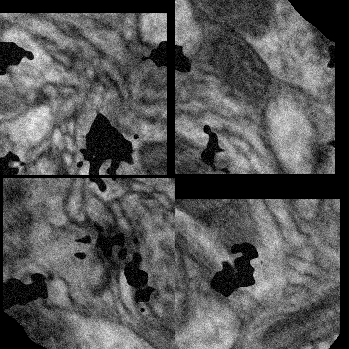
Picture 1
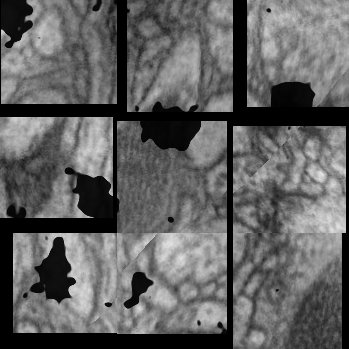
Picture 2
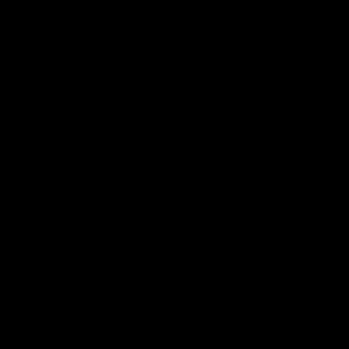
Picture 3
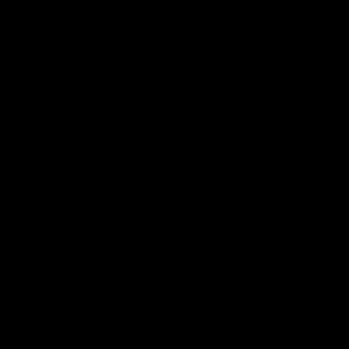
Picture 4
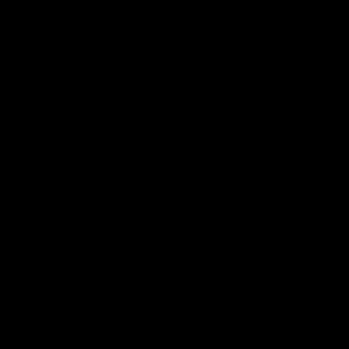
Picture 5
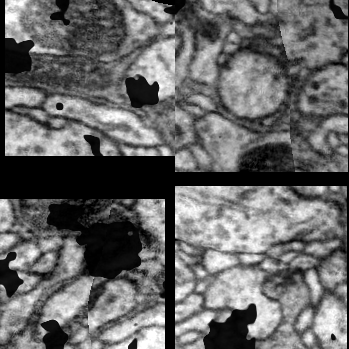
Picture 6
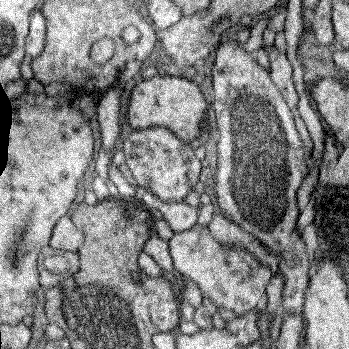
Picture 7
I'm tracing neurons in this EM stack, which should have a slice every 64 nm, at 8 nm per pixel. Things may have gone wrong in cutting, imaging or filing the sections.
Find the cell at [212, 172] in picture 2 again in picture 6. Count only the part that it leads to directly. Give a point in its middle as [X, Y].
[337, 90]

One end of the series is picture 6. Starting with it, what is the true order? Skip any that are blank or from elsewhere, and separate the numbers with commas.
6, 1, 7, 2

